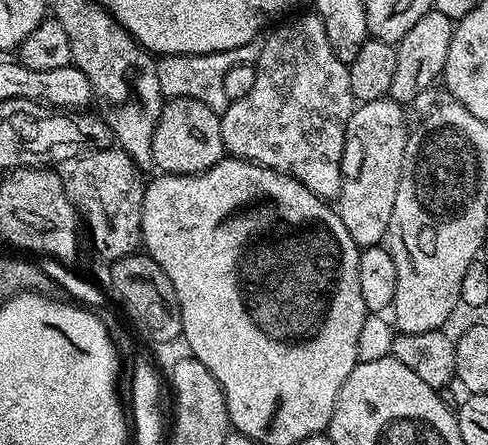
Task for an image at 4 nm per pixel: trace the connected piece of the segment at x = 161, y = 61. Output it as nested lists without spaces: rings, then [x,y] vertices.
[[[262,39],[248,41],[236,49],[224,49],[203,55],[163,55],[156,62],[156,77],[160,80],[160,93],[166,99],[195,99],[204,101],[208,109],[219,113],[226,110],[228,100],[224,97],[224,77],[236,65],[257,63],[262,52]]]

